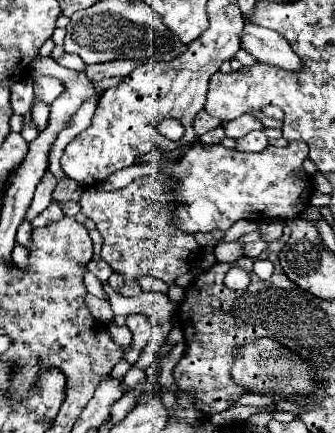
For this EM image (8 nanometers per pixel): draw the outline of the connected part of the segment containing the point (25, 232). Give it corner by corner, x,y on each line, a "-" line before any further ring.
24,220
20,227
18,228
16,234
16,242
19,244
24,244
26,247
31,243
31,232
32,227
29,221

